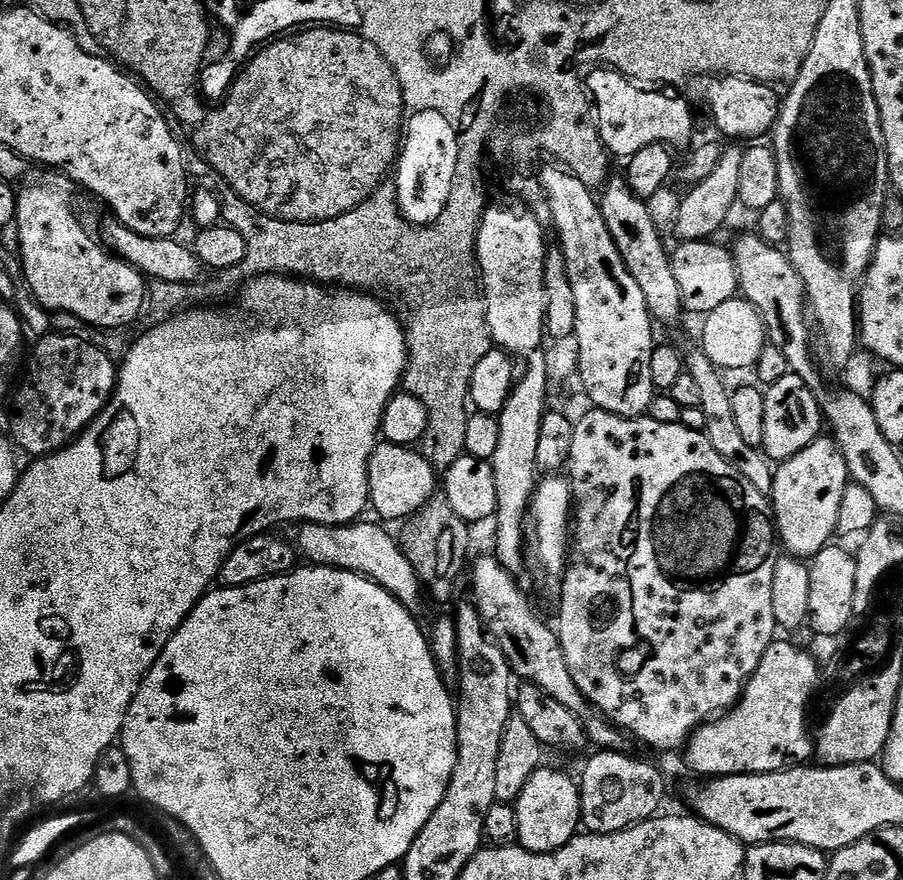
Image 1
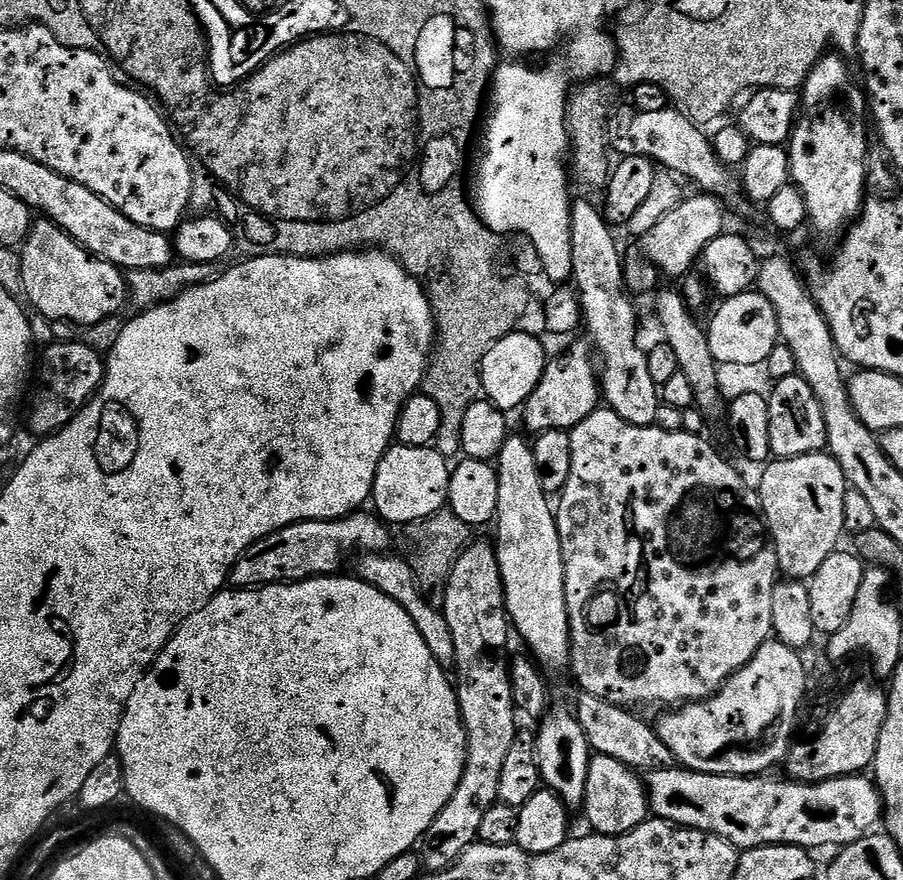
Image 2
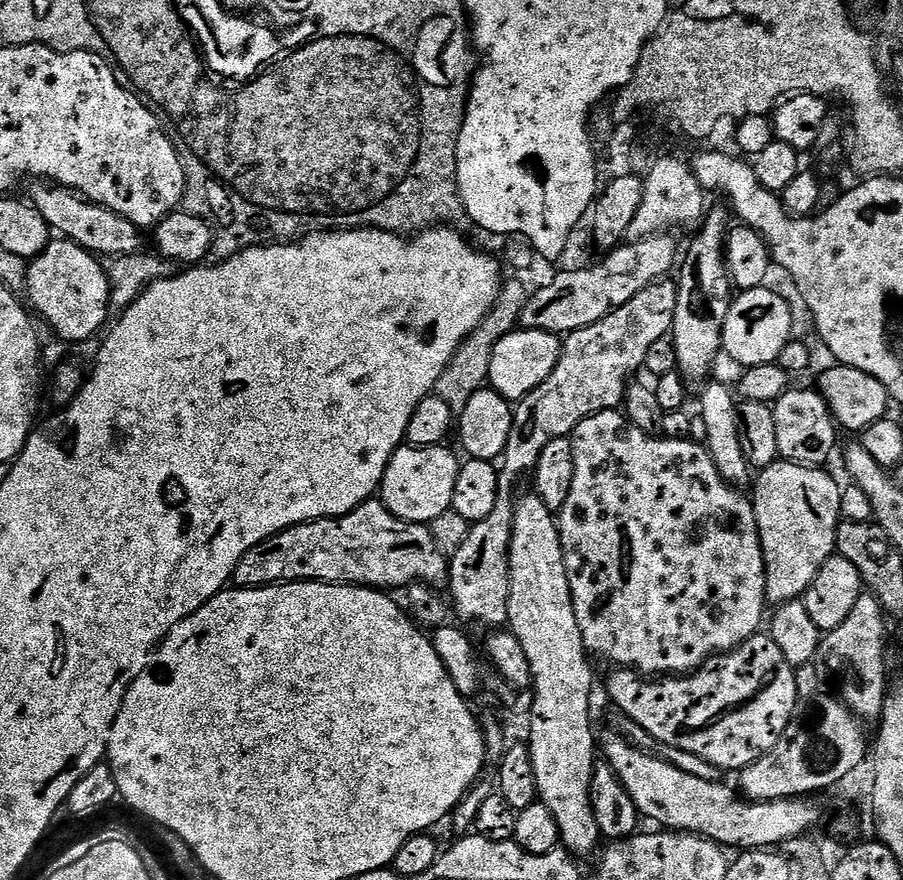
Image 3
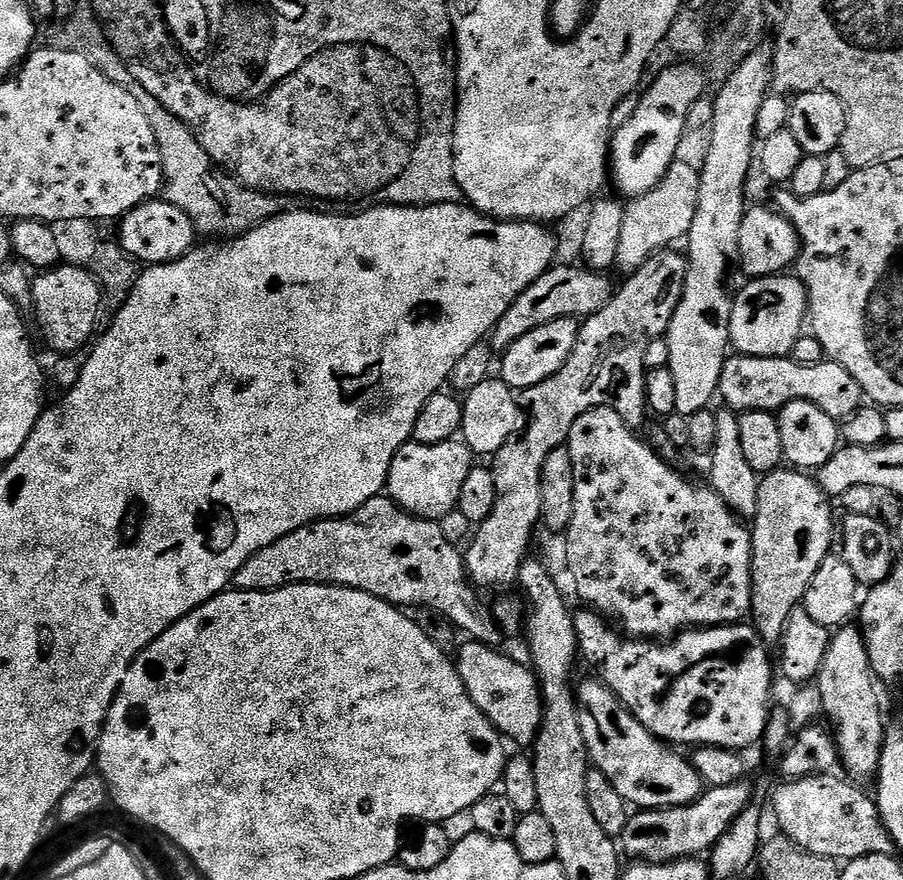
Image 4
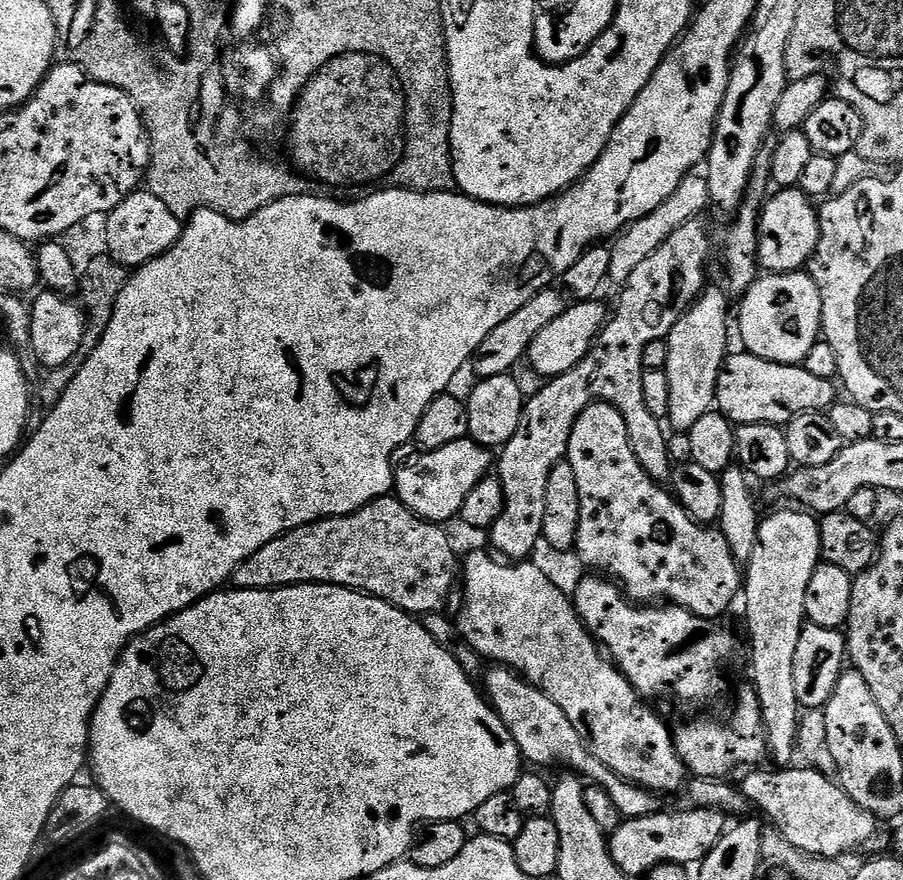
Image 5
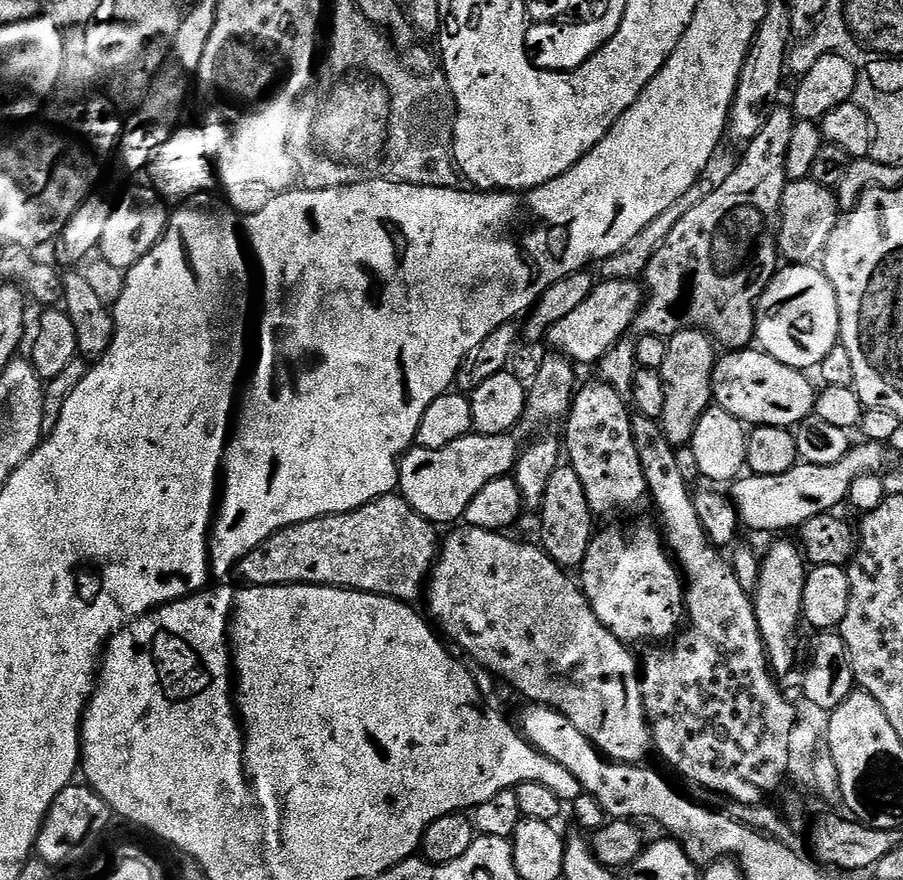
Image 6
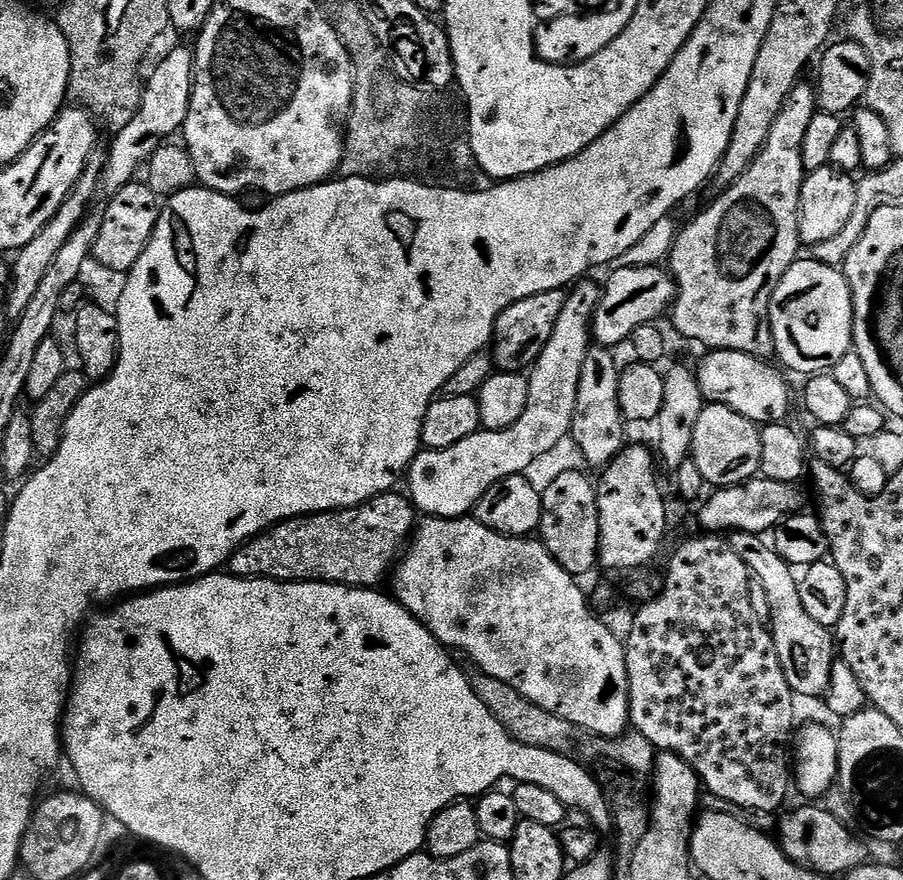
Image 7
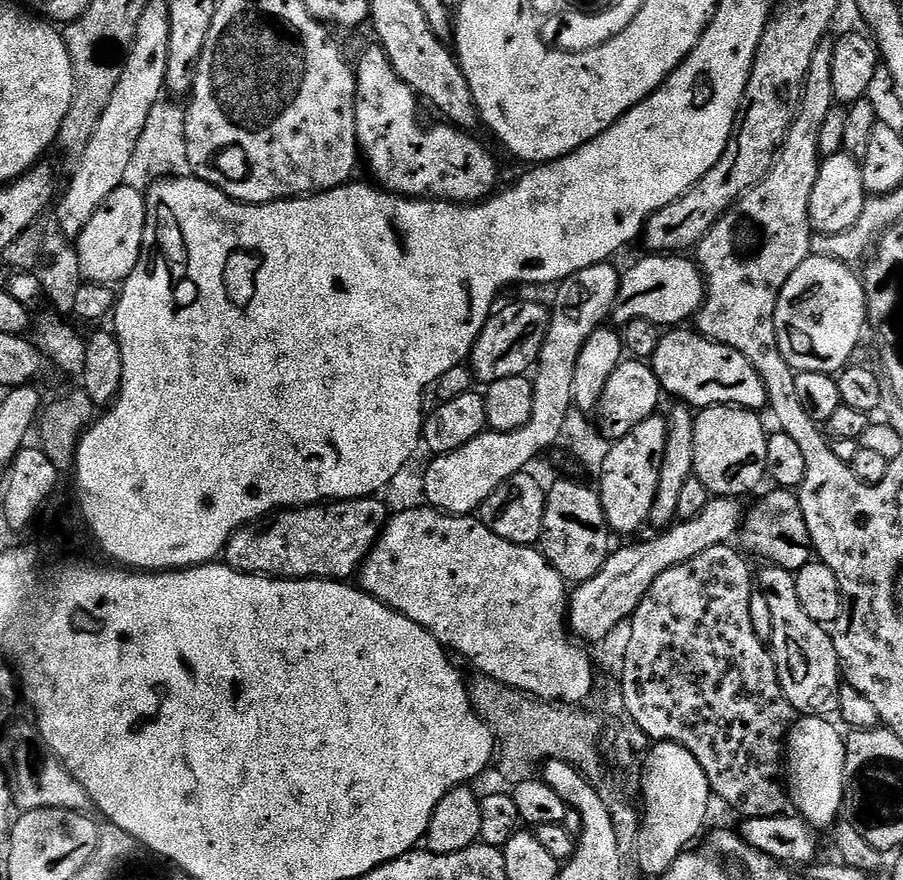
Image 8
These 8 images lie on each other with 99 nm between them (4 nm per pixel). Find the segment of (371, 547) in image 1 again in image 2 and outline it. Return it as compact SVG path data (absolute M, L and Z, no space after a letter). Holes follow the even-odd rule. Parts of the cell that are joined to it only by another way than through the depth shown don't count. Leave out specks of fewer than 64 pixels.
M387 551L366 552L355 557L356 569L354 575L358 580L364 580L370 586L382 590L390 598L394 598L410 614L414 626L418 626L418 634L426 641L430 654L446 670L451 669L456 662L454 654L454 637L450 635L450 626L446 626L446 618L439 607L436 608L431 599L425 597L419 583L417 583L416 569L407 559L400 556L388 556Z

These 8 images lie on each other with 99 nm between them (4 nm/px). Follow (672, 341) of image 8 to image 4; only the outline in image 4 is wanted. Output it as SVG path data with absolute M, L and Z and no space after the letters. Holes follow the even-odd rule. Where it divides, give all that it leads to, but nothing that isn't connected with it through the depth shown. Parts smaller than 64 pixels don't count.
M729 355L724 361L720 379L719 399L725 400L731 411L779 413L787 404L805 400L818 410L826 410L837 422L849 420L865 403L864 391L854 382L854 374L842 366L825 362L814 366L802 366L782 356Z

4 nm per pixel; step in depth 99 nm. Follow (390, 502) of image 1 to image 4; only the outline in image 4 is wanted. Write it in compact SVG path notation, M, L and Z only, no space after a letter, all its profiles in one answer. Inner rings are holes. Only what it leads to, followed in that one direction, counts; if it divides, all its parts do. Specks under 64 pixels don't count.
M463 439L447 440L441 444L409 442L401 446L398 454L394 454L394 462L390 462L386 492L404 511L440 522L446 514L457 511L462 485L473 467L474 457Z

